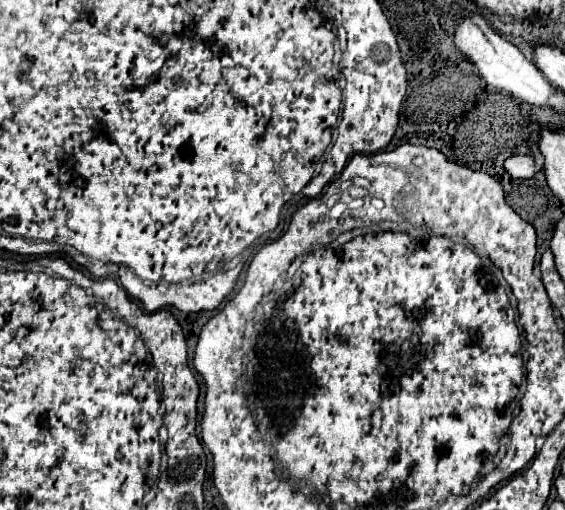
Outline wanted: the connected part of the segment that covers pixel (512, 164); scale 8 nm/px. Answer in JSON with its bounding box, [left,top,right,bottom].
[503,156,541,178]

